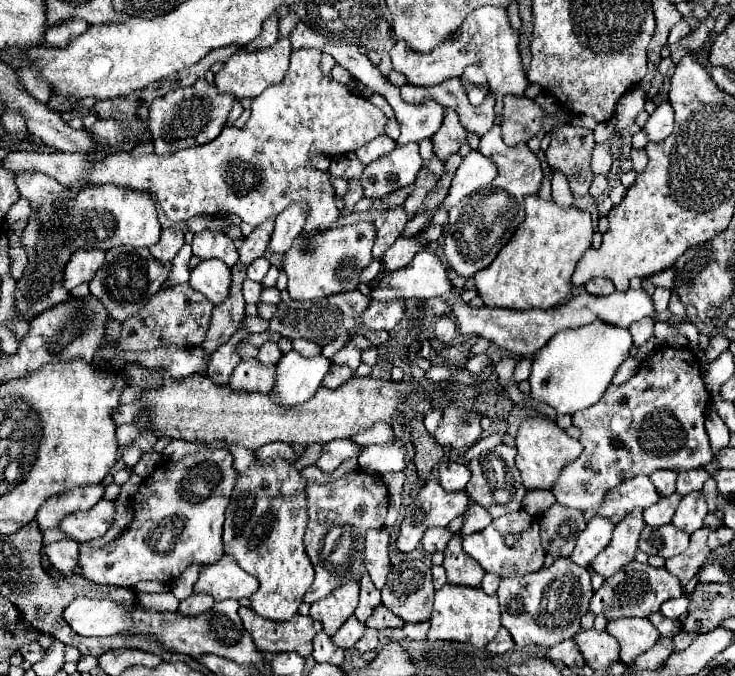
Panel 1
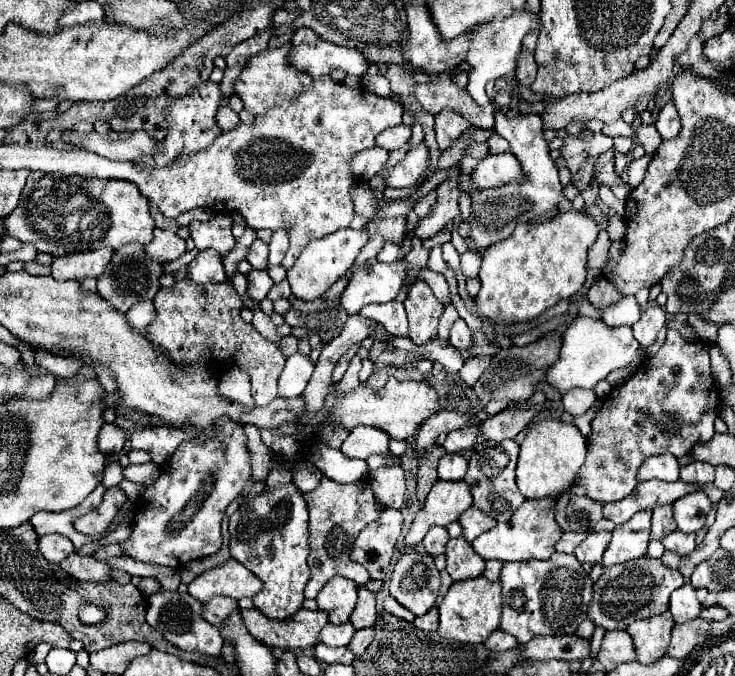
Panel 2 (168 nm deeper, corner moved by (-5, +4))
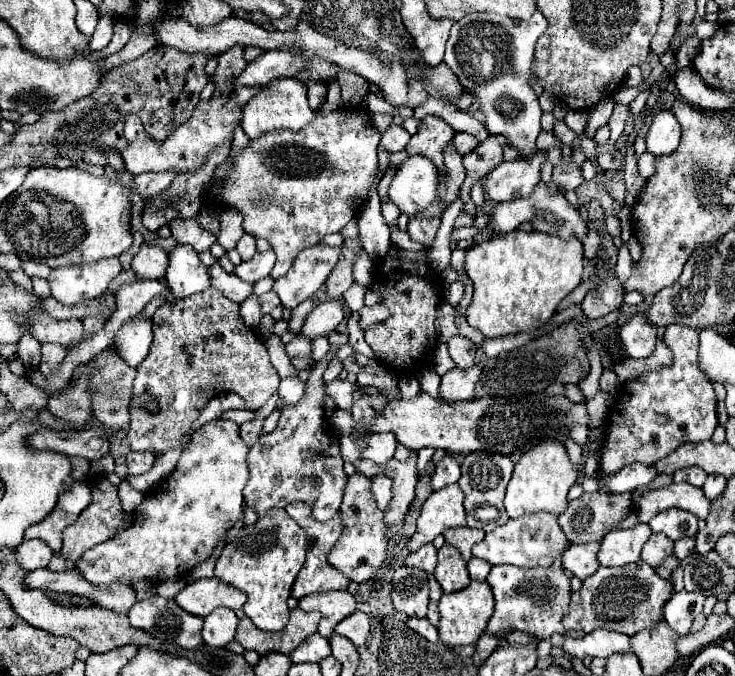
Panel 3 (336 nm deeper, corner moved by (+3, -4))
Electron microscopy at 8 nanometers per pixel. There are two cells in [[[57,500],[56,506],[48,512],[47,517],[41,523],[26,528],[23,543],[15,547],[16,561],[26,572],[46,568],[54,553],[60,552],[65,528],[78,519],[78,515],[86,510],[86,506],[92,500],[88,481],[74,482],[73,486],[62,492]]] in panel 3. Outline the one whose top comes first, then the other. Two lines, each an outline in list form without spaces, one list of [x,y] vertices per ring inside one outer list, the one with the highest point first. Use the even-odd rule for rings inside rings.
[[[88,481],[74,482],[57,500],[47,517],[41,523],[27,527],[24,534],[25,539],[42,540],[54,553],[59,553],[62,548],[65,528],[78,519],[92,500]]]
[[[23,539],[23,543],[15,547],[16,561],[26,572],[46,568],[54,552],[40,539]]]

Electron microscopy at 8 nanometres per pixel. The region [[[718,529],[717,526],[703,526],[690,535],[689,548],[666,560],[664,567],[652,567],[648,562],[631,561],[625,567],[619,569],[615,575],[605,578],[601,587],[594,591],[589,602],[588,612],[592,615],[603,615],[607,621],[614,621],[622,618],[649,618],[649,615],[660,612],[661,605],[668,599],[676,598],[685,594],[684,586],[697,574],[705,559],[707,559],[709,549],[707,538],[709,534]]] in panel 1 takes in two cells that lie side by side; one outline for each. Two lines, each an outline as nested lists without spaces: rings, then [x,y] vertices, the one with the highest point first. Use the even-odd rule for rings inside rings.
[[[703,526],[701,529],[697,529],[690,535],[689,548],[684,553],[674,555],[674,557],[666,560],[664,567],[679,579],[682,586],[686,586],[693,579],[693,576],[697,574],[707,559],[712,550],[707,545],[707,538],[710,533],[717,529],[717,526]]]
[[[634,560],[615,575],[605,578],[605,582],[591,596],[588,612],[594,616],[605,616],[608,622],[632,617],[649,618],[649,615],[660,612],[665,601],[683,594],[684,586],[666,567],[652,567],[648,562]]]

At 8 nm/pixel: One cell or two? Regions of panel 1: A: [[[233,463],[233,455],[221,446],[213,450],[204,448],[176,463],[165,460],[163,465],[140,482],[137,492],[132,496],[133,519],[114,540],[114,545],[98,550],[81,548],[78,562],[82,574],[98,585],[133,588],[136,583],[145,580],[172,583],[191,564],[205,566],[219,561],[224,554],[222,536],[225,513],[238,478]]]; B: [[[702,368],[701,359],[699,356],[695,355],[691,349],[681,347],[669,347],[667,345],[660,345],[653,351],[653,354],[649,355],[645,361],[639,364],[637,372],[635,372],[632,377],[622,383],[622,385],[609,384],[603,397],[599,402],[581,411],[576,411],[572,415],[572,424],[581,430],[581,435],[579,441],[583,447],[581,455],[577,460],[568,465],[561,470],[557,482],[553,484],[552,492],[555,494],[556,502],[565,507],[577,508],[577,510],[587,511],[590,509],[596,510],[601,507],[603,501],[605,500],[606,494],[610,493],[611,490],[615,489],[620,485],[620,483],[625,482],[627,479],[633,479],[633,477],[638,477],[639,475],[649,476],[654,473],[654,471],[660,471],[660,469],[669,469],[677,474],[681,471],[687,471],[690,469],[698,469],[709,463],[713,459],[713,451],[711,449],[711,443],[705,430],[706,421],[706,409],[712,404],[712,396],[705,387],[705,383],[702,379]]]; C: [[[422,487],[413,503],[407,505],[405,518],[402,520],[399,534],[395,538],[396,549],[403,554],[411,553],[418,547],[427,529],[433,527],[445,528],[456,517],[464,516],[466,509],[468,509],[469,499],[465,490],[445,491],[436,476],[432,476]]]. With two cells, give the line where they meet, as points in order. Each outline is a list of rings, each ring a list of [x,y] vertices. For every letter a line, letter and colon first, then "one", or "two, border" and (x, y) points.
A: one
B: one
C: one

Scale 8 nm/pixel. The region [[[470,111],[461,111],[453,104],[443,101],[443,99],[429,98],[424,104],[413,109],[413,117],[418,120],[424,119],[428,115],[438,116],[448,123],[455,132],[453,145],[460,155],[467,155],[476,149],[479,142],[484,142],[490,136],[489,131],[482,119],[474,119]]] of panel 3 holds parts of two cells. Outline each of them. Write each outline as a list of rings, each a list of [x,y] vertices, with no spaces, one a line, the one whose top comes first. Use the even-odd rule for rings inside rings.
[[[429,98],[424,104],[413,109],[413,117],[418,120],[424,119],[428,115],[438,116],[448,123],[454,132],[471,133],[478,142],[484,142],[490,136],[489,131],[482,119],[474,119],[470,111],[461,111],[453,104],[443,101],[443,99]]]
[[[455,132],[453,145],[455,145],[456,150],[460,152],[460,155],[467,155],[470,151],[476,149],[479,142],[471,133]]]

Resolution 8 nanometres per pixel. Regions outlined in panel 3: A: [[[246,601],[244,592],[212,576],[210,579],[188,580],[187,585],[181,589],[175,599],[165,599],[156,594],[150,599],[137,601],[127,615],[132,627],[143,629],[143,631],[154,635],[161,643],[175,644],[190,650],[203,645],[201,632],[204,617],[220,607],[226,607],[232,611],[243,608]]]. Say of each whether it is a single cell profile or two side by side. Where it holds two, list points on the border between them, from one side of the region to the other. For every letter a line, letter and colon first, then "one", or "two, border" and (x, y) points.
A: two, border (173, 600), (187, 612), (203, 617)

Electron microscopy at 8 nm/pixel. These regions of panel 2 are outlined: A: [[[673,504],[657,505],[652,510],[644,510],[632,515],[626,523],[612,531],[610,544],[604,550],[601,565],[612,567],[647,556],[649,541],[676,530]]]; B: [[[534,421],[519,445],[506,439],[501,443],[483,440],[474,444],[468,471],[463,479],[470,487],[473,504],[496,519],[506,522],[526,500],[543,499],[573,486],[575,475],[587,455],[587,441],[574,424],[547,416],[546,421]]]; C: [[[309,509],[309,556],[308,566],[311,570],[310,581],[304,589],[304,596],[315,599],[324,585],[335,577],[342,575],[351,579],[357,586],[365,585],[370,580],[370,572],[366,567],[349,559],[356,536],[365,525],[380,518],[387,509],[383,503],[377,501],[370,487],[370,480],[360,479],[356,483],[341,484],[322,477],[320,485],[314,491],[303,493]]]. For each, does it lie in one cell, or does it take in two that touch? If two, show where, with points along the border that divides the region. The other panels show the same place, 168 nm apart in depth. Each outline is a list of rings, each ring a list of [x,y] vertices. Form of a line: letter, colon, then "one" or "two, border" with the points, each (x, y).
A: two, border (651, 510), (650, 525), (651, 539)
B: two, border (520, 445), (514, 469), (515, 483), (527, 499)
C: one

